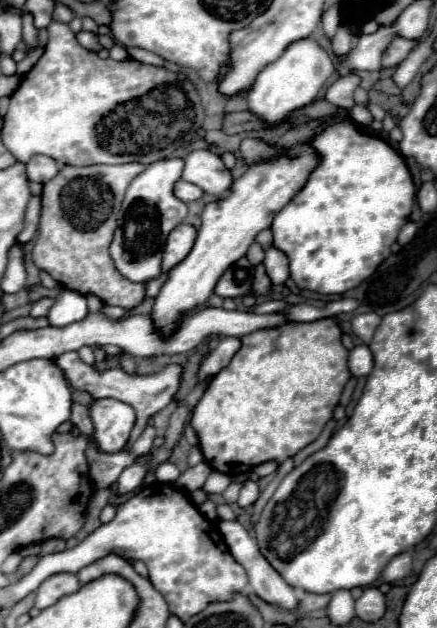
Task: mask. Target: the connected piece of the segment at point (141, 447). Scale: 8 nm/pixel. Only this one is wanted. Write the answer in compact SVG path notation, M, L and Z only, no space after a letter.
M146 427L144 431L142 431L142 435L132 443L132 447L130 447L130 451L134 453L134 455L148 455L150 451L152 451L152 441L154 441L154 437L156 437L156 431L154 431L154 427Z

